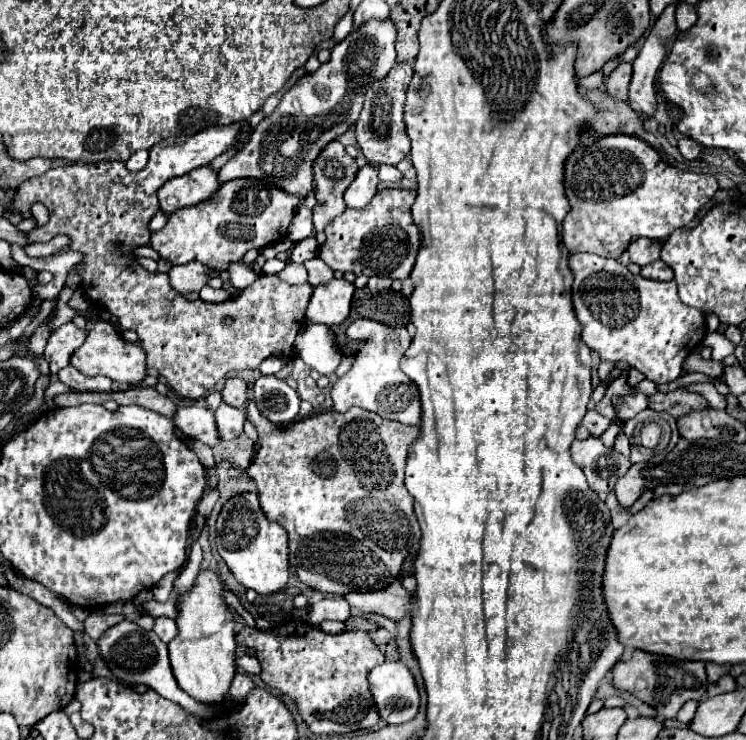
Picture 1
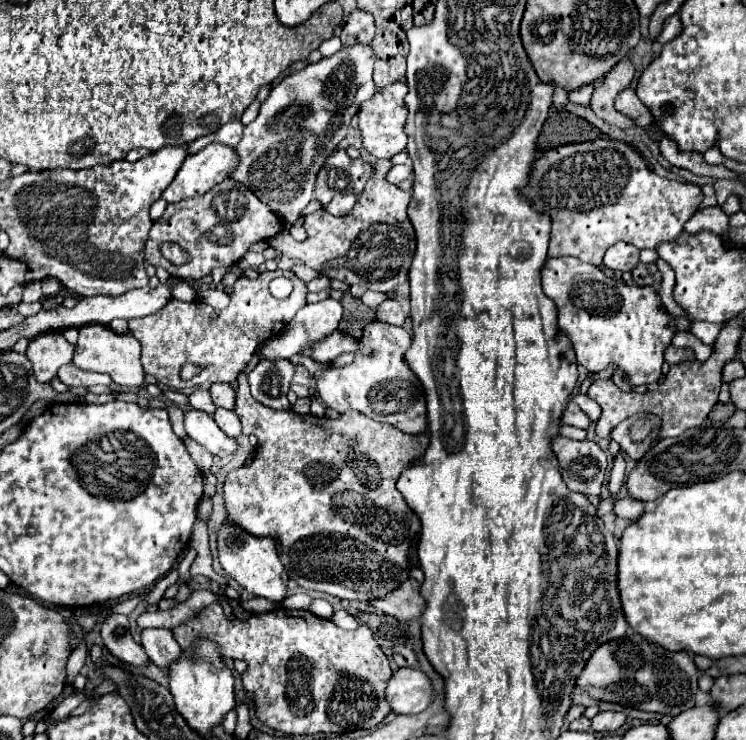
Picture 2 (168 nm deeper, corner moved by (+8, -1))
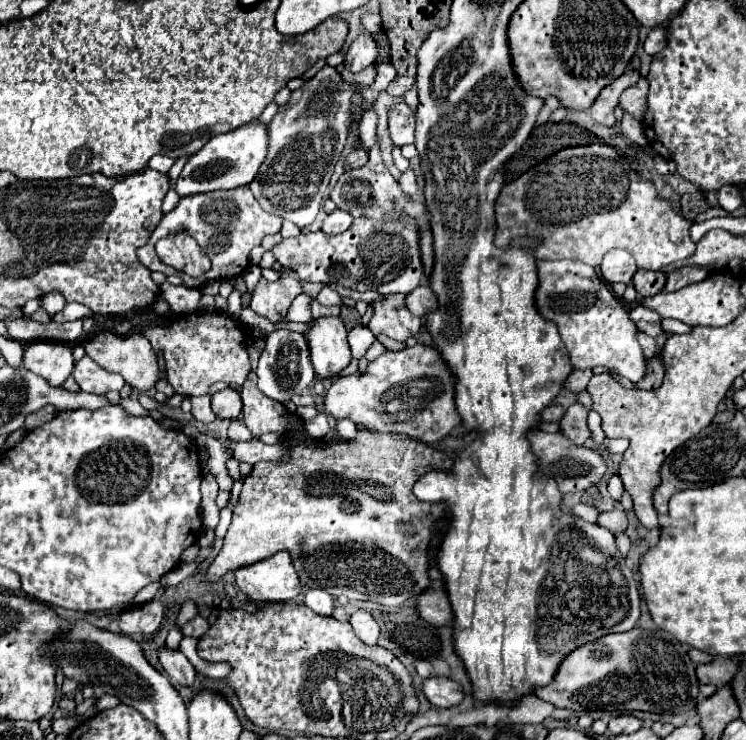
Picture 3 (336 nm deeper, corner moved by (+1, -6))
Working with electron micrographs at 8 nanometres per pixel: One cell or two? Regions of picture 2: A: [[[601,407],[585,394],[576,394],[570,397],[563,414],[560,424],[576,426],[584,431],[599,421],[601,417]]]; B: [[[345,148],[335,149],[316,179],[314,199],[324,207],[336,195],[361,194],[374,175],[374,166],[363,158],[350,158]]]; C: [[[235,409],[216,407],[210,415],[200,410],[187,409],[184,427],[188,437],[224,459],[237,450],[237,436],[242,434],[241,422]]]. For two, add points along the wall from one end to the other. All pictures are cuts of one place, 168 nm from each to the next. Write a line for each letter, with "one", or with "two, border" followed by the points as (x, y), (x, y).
A: two, border (573, 396), (572, 399), (590, 423)
B: one
C: two, border (212, 415), (214, 421), (228, 435), (235, 438)

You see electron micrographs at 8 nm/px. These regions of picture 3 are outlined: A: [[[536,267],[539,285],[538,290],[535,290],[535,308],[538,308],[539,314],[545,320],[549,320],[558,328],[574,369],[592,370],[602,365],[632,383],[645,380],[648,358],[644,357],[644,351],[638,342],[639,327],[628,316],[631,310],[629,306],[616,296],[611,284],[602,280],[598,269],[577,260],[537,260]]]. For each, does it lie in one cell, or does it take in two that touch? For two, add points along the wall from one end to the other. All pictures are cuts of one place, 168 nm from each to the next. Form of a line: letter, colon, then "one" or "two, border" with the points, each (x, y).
A: one

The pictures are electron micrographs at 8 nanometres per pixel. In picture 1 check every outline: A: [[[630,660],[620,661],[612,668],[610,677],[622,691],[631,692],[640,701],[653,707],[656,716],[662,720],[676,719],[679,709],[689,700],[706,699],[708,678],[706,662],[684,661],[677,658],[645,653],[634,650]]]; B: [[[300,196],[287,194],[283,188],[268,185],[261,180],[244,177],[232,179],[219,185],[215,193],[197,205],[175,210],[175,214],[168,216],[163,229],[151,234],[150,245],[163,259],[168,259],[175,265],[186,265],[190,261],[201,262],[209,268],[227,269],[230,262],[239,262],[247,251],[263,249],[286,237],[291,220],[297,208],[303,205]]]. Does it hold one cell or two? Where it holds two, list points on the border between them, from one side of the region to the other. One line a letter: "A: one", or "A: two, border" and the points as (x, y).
A: one
B: one

